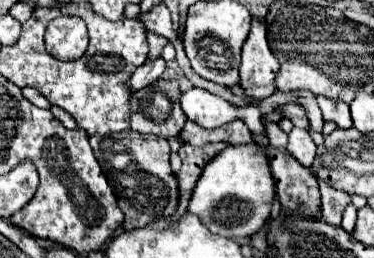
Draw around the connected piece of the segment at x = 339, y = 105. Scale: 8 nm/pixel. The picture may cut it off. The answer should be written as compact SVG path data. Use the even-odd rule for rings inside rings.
M323 95L317 97L317 103L319 103L321 111L323 111L323 119L325 121L333 121L341 129L353 127L353 121L351 121L351 113L349 113L349 105L347 103L333 101L333 99L323 97Z

